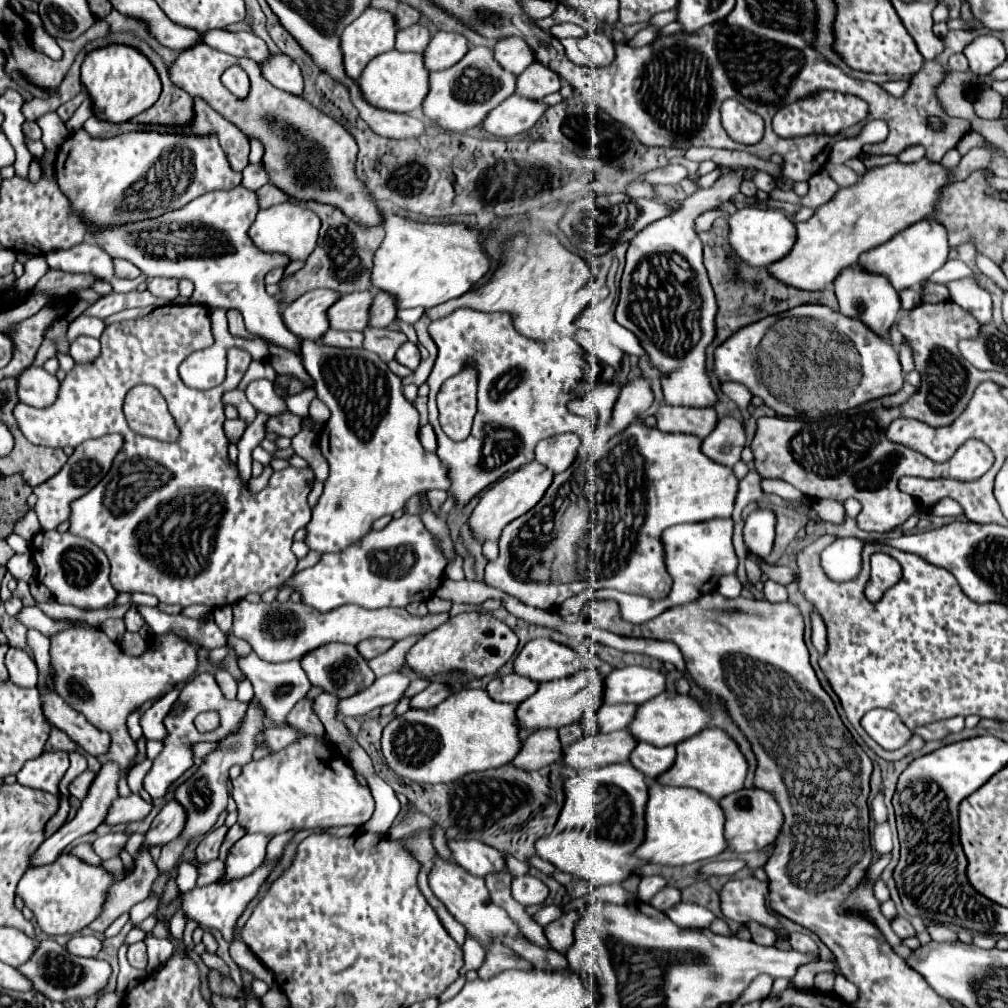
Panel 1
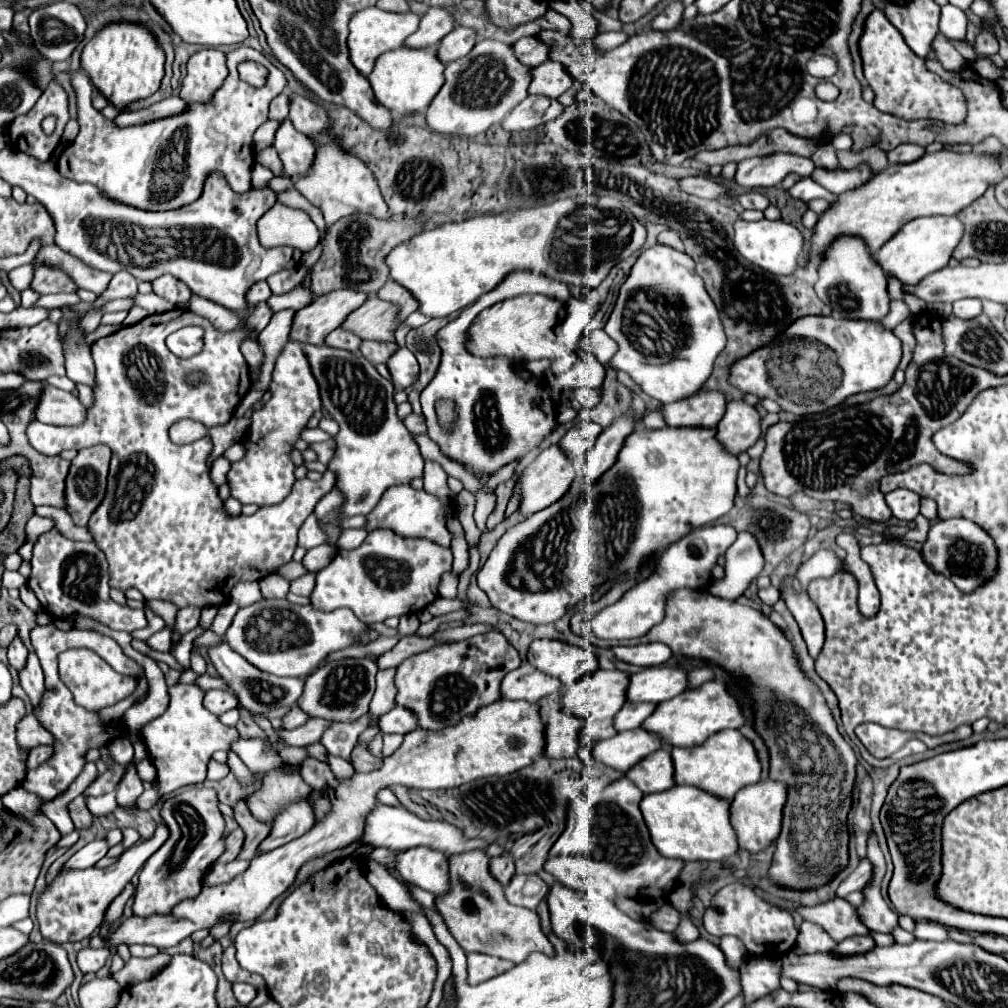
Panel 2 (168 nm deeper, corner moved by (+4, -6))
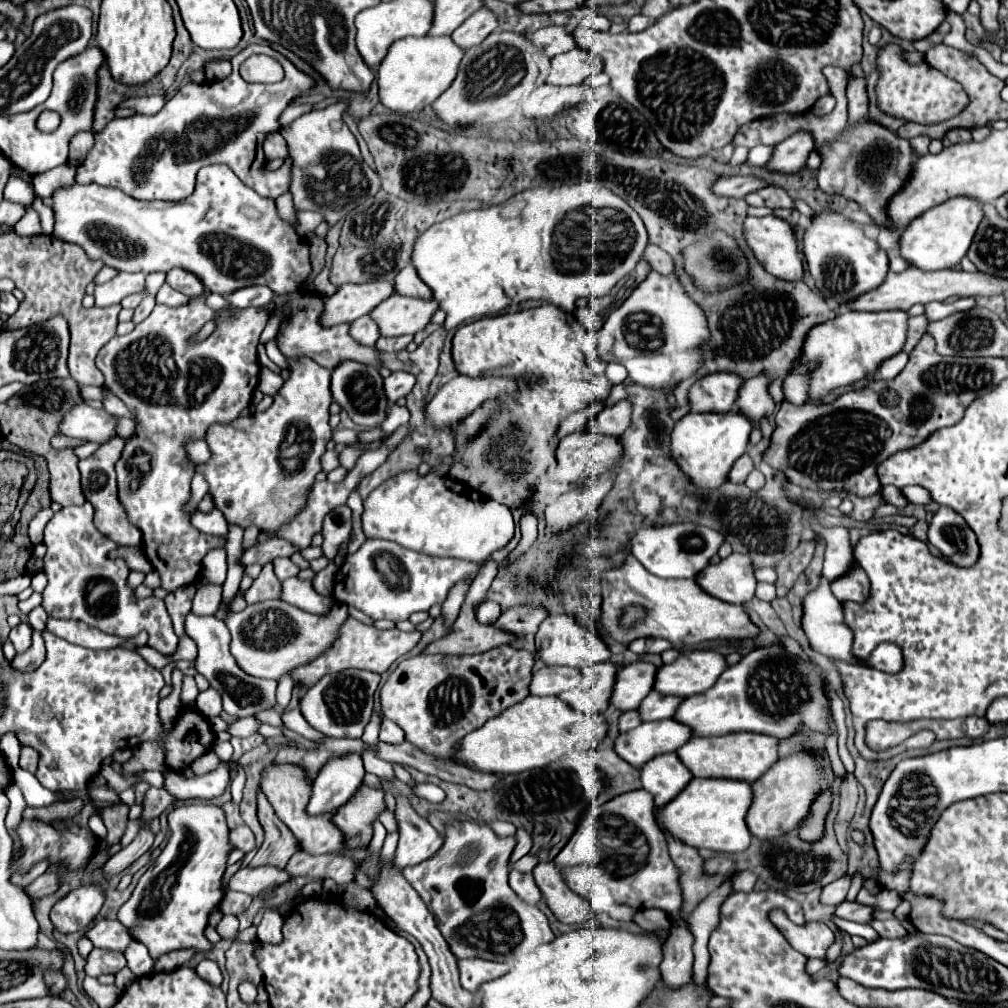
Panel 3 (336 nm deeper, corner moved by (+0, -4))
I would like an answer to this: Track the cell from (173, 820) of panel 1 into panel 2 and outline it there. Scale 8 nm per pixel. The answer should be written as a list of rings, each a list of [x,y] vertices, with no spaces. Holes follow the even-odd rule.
[[[157,824],[151,838],[145,842],[139,842],[125,850],[119,860],[103,870],[99,868],[85,868],[75,872],[59,872],[55,880],[37,896],[37,922],[39,930],[45,940],[65,944],[65,942],[79,942],[83,938],[89,938],[103,922],[107,906],[121,894],[121,890],[131,882],[131,878],[141,870],[145,860],[159,850],[161,844],[165,844],[169,836],[167,824]]]

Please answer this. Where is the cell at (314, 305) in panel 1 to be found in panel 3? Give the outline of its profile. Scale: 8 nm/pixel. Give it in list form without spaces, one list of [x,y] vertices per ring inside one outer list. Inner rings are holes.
[[[367,282],[367,284],[343,284],[333,296],[325,298],[325,312],[321,316],[323,326],[335,326],[343,322],[355,322],[369,314],[383,300],[395,292],[391,282]]]

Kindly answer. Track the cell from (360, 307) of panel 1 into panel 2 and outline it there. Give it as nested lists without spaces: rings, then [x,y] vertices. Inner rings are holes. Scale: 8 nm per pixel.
[[[375,294],[363,302],[347,320],[341,324],[349,332],[355,332],[363,340],[395,340],[393,332],[397,328],[397,312],[395,304],[379,300]]]

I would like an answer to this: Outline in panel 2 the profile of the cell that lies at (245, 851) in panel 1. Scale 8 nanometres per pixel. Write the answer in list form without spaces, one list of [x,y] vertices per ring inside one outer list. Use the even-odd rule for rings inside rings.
[[[307,798],[297,804],[287,806],[271,824],[271,836],[267,836],[267,840],[263,840],[263,848],[259,848],[259,854],[279,848],[279,846],[303,836],[313,824],[315,824],[313,808]]]

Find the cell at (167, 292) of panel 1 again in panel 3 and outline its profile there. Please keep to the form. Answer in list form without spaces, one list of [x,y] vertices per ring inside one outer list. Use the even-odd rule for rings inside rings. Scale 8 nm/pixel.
[[[183,268],[169,270],[167,284],[187,296],[199,296],[205,290],[203,282],[199,282],[199,278],[195,278],[195,274],[191,274],[189,270],[183,270]]]

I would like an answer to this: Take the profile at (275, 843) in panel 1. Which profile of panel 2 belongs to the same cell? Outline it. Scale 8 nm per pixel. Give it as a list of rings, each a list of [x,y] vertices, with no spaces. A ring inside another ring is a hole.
[[[313,790],[313,812],[315,812],[315,824],[317,824],[319,820],[323,820],[323,818],[329,814],[329,810],[331,810],[331,802],[329,802],[325,796],[321,796],[319,790]]]

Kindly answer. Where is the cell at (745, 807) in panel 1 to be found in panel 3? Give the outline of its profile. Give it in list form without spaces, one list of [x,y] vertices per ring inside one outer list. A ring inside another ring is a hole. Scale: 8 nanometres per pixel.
[[[801,750],[787,758],[779,758],[753,782],[753,804],[747,812],[749,832],[761,840],[771,840],[795,830],[809,816],[817,796],[831,788],[833,780],[831,762],[823,750]]]

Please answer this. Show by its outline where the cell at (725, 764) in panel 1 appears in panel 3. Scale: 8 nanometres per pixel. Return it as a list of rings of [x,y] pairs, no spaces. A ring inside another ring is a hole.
[[[733,732],[709,738],[693,736],[691,742],[687,742],[677,750],[677,756],[697,778],[733,778],[733,780],[755,782],[761,774],[765,774],[767,768],[771,768],[777,762],[779,758],[777,744],[779,744],[777,738],[755,732]]]

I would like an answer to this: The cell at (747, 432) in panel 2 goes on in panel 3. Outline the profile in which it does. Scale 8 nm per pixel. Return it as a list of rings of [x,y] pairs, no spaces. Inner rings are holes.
[[[757,374],[755,378],[745,380],[745,384],[739,390],[739,398],[735,402],[735,408],[753,422],[755,428],[759,428],[759,418],[773,414],[775,402],[769,394],[769,378],[767,374]]]

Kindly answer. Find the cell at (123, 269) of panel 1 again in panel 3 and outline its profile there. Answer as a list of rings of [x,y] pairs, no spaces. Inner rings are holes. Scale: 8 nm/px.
[[[119,272],[113,280],[95,286],[95,306],[119,304],[125,296],[143,292],[145,278],[147,278],[147,274],[143,274],[143,272],[135,272],[135,274]]]

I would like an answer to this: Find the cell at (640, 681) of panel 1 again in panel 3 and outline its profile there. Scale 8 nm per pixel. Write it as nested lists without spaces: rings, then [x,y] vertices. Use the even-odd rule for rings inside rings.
[[[715,650],[681,654],[675,662],[663,664],[659,668],[653,688],[661,694],[687,698],[709,690],[725,668],[725,656]]]

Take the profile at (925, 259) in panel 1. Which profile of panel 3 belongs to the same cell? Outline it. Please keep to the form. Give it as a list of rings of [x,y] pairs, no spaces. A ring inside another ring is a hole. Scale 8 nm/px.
[[[955,196],[947,202],[923,212],[917,216],[901,236],[901,256],[919,270],[941,270],[941,268],[955,268],[961,258],[967,254],[975,230],[983,220],[983,210],[979,200],[969,196]]]

